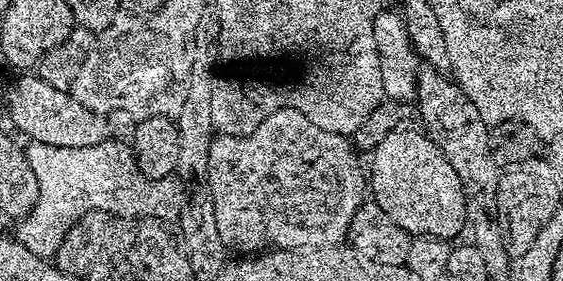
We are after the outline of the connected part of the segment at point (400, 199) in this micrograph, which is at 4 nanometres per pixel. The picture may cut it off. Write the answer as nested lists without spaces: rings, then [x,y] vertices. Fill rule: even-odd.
[[[400,128],[393,132],[383,140],[370,154],[371,161],[371,181],[369,177],[369,193],[373,196],[374,204],[381,207],[381,211],[385,211],[385,215],[389,215],[389,219],[393,219],[393,223],[397,223],[397,227],[401,227],[405,232],[411,234],[412,237],[436,237],[445,242],[450,242],[451,237],[455,237],[459,232],[465,229],[465,195],[461,191],[461,179],[457,179],[453,167],[449,167],[449,162],[445,160],[445,155],[441,155],[441,151],[437,151],[437,147],[433,147],[431,140],[427,138],[427,134],[422,131]]]

